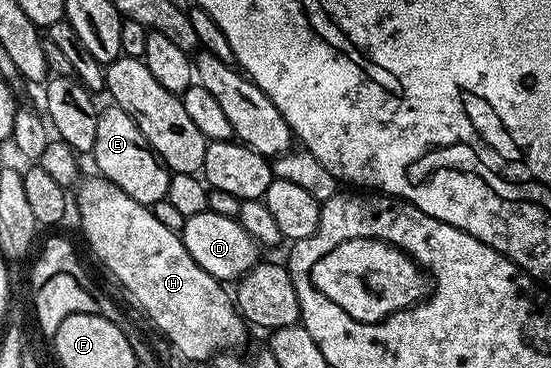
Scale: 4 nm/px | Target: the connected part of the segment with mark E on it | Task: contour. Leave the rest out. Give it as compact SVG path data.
M108 105L108 108L100 111L90 159L96 162L96 167L100 170L97 172L103 178L109 179L115 187L122 189L122 193L134 197L134 201L145 205L167 200L168 192L173 186L173 176L155 149L146 141L142 129L138 129L135 121L115 105Z

